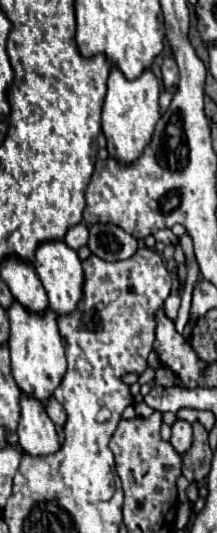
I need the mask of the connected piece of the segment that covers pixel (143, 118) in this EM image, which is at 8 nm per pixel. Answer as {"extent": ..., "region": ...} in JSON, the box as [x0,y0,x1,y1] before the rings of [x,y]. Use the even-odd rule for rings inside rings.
{"extent":[102,66,160,162],"region":[[[112,66],[108,76],[108,92],[102,108],[102,132],[106,134],[108,152],[112,158],[118,158],[120,162],[134,162],[134,158],[142,154],[160,118],[158,96],[160,84],[150,68],[144,70],[136,80],[128,80],[116,66]]]}

